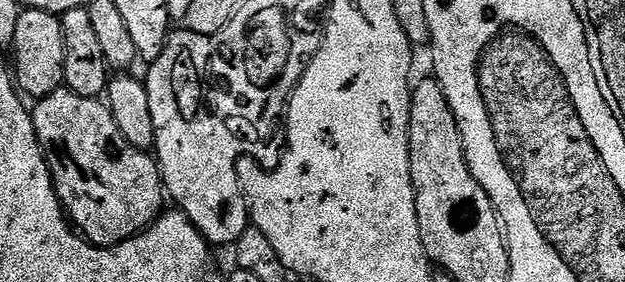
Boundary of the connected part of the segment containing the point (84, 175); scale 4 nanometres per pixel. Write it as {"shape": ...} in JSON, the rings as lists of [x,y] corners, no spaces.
{"shape":[[[61,87],[39,98],[35,105],[31,110],[32,122],[40,150],[52,173],[52,183],[56,186],[65,214],[87,240],[101,249],[108,249],[130,239],[135,233],[141,233],[160,216],[165,208],[166,190],[156,158],[122,139],[122,131],[118,131],[118,123],[114,123],[114,115],[103,100],[83,97],[67,87]]]}

